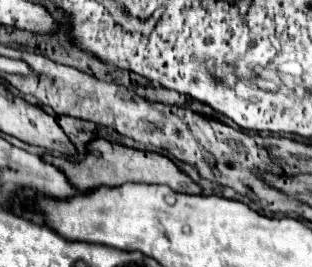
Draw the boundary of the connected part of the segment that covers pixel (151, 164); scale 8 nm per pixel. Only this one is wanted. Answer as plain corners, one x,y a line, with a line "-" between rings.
106,140
90,142
88,156
76,164
68,162
66,158
54,158
54,156
44,156
44,160
54,164
56,168
60,168
62,172
66,172
66,178
70,180
70,184
74,184
74,188
78,188
80,192
92,192
100,186
116,188
116,186
122,186
128,182
136,182
136,184
166,184
174,192
202,194
202,188
196,182
192,182
192,178
188,174
184,174
170,158
156,154
156,152
132,150
132,148
126,148
122,144
112,144

